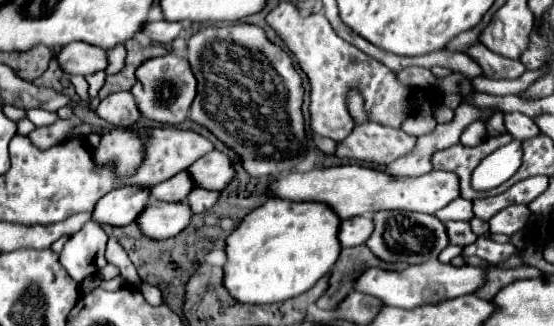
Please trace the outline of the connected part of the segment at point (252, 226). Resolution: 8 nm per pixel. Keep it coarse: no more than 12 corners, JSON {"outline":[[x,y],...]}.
{"outline":[[271,198],[227,238],[225,288],[273,304],[339,258],[341,218]]}

